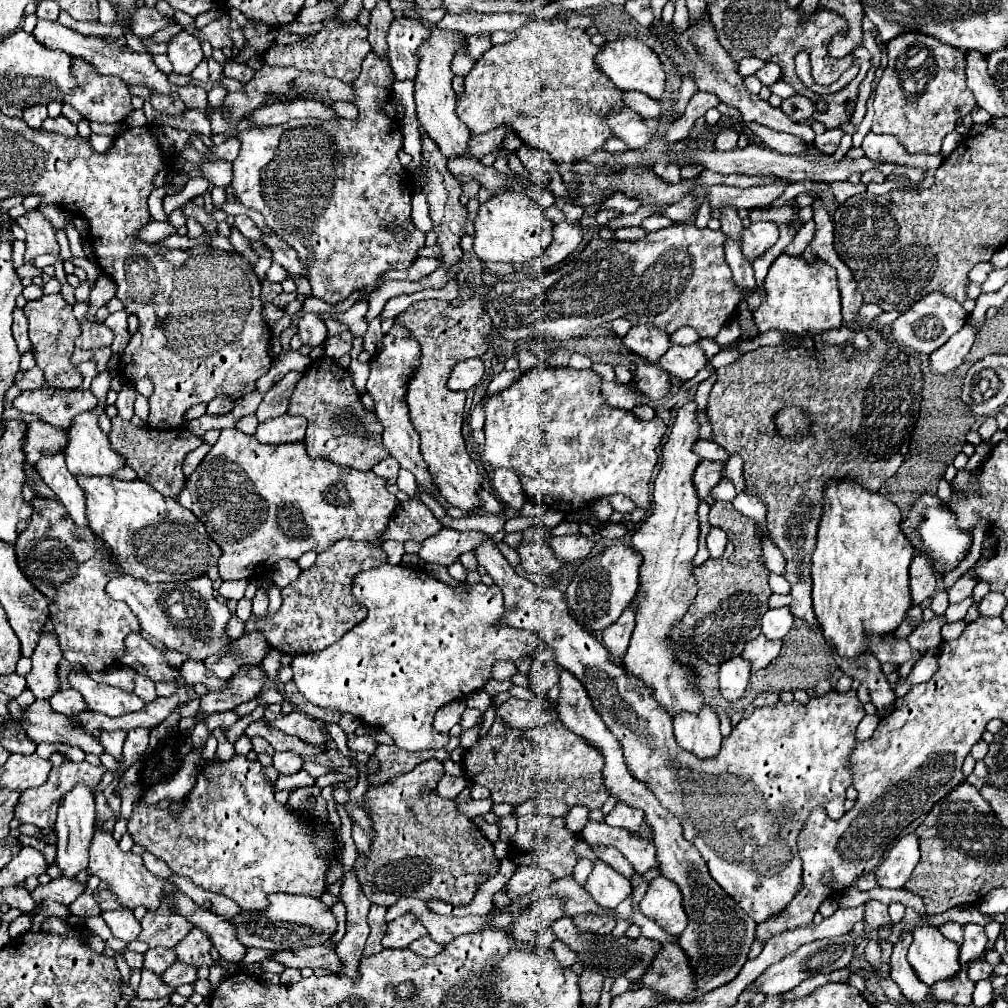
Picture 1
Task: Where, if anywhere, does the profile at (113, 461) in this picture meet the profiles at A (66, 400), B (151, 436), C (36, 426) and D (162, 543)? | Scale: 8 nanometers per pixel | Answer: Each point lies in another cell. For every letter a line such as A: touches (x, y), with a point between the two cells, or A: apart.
A: touches (84, 411)
B: touches (115, 452)
C: touches (65, 440)
D: touches (93, 475)

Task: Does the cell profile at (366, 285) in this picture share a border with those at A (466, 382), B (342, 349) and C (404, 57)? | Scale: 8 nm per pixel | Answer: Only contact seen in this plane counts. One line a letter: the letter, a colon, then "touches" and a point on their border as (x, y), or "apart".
A: apart
B: apart
C: touches (390, 68)

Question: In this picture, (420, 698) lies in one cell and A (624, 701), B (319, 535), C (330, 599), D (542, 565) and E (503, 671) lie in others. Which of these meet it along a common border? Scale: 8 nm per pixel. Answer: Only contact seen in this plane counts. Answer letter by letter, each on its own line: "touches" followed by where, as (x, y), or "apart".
A: touches (511, 626)
B: apart
C: touches (357, 601)
D: apart
E: touches (501, 662)

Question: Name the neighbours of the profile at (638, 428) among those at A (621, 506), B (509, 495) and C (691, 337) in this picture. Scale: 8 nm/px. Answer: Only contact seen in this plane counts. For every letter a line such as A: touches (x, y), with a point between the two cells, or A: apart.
A: touches (624, 495)
B: touches (517, 477)
C: apart

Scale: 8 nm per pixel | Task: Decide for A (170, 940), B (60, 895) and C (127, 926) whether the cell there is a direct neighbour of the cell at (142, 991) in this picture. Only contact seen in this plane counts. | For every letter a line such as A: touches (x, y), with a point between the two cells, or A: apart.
A: apart
B: apart
C: apart

